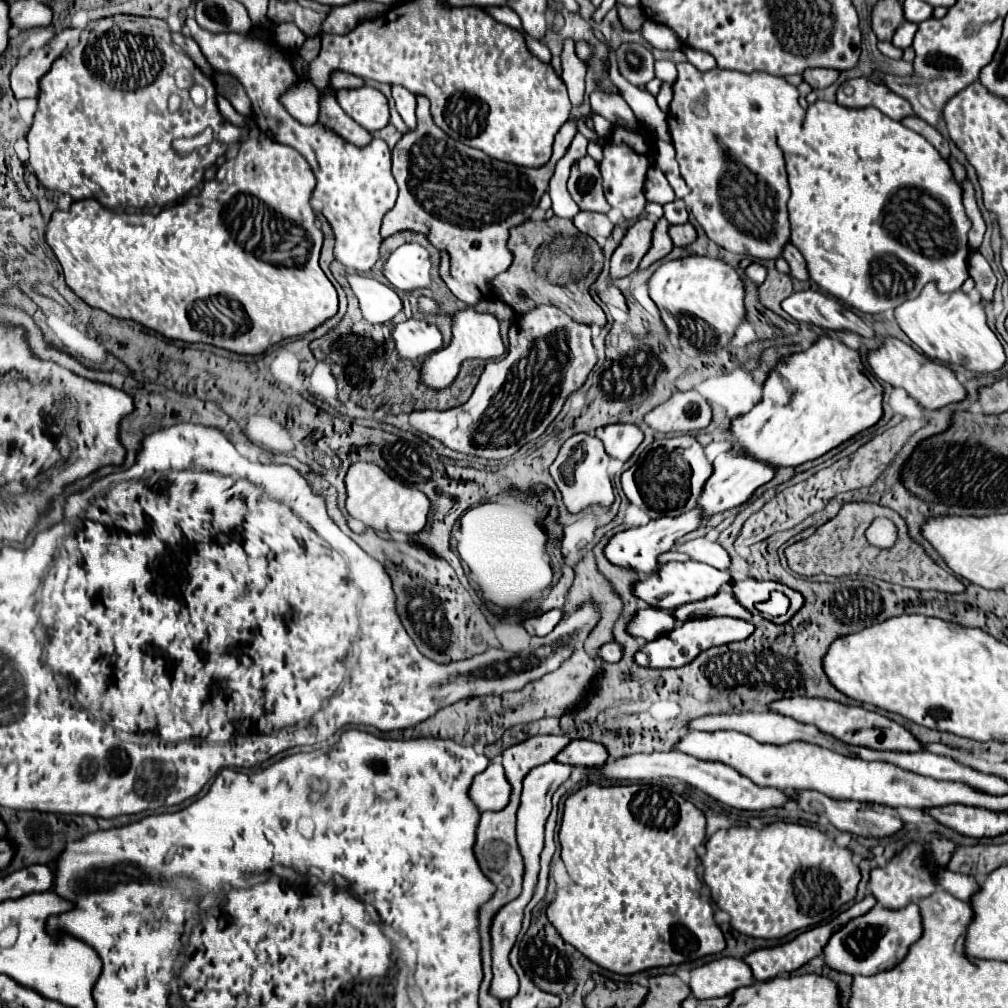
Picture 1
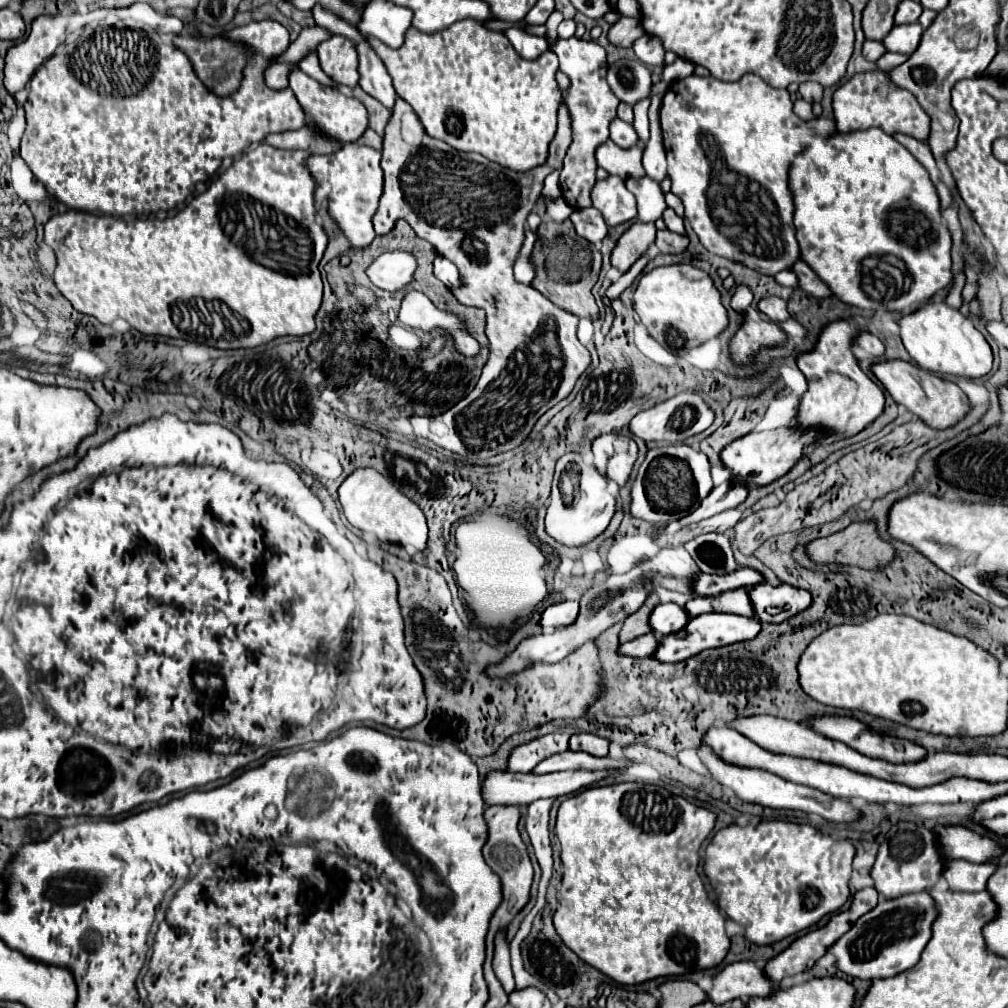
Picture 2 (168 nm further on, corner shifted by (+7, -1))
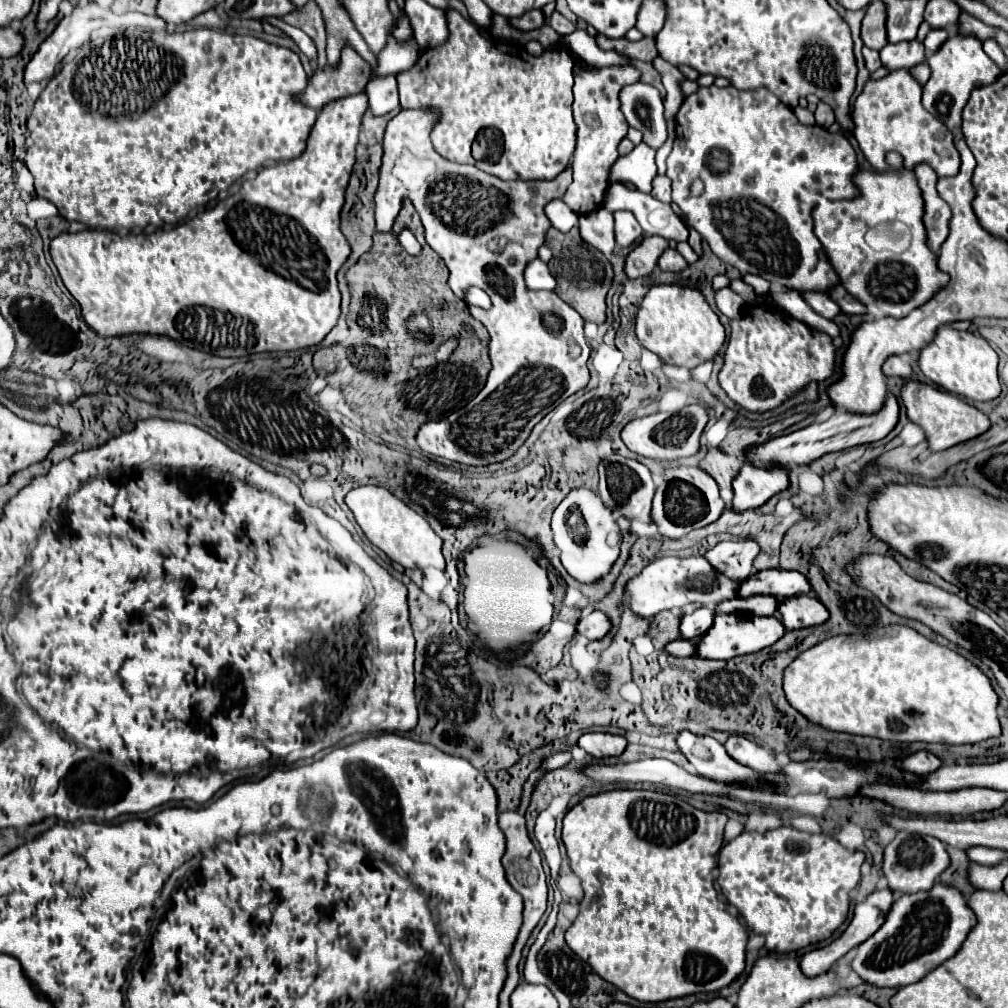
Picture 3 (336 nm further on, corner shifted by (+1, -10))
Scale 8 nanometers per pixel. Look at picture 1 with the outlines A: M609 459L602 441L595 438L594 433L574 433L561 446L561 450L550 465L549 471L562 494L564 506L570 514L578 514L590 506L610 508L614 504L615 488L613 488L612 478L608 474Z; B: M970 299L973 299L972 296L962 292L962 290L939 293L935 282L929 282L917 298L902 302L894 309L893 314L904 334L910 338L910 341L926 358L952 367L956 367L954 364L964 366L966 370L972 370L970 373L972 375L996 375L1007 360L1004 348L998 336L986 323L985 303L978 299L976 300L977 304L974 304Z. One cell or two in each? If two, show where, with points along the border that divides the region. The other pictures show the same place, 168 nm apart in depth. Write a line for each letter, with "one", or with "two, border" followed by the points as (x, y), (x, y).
A: one
B: one

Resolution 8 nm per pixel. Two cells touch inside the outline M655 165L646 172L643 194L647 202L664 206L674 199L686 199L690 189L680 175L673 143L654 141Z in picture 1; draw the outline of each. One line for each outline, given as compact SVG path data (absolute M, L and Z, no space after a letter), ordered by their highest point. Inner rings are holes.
M654 141L655 165L662 170L674 190L676 199L686 199L690 189L680 175L678 161L676 160L673 143Z
M656 165L650 166L646 172L643 194L647 202L653 202L664 206L676 199L665 174Z

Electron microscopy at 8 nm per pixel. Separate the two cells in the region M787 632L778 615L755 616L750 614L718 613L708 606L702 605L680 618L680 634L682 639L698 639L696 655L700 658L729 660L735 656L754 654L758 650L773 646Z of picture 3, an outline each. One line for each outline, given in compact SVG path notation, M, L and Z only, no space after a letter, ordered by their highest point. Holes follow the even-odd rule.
M702 605L691 612L684 614L680 618L680 634L682 639L700 639L709 631L714 622L717 610L712 610L708 606Z
M717 612L711 628L698 641L696 655L706 659L729 660L735 656L754 654L758 650L773 646L785 632L787 629L778 615L755 616Z

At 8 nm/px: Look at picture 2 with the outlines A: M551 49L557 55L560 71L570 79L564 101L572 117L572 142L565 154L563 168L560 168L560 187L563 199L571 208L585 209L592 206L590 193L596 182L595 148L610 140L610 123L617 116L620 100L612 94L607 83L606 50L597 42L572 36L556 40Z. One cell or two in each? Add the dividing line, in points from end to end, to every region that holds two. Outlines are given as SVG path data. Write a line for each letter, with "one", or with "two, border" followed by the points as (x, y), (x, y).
A: one

